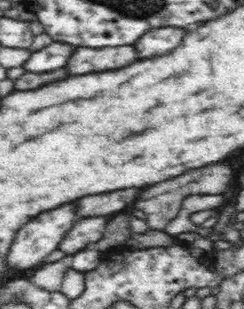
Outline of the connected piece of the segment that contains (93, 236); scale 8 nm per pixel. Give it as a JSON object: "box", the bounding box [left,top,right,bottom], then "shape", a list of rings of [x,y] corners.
{"box":[58,216,109,255],"shape":[[[96,216],[78,221],[70,229],[66,239],[62,238],[61,243],[58,245],[58,250],[64,252],[64,255],[72,255],[86,249],[89,243],[97,242],[102,237],[108,219],[109,216]]]}

